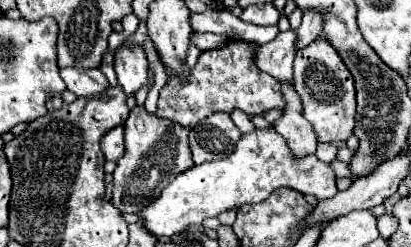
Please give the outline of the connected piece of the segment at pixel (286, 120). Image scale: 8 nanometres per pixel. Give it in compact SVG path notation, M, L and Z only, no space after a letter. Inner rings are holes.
M279 81L279 85L285 99L285 107L281 109L283 115L273 123L273 129L287 141L287 147L291 149L293 157L301 159L313 155L317 141L315 133L311 133L311 125L307 125L307 119L303 117L299 95L295 93L291 83Z

